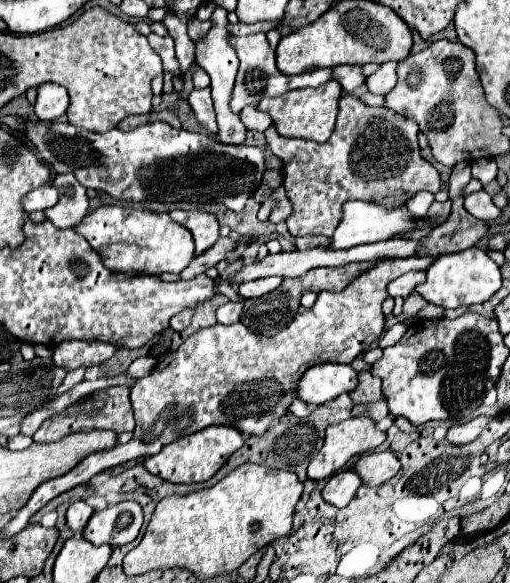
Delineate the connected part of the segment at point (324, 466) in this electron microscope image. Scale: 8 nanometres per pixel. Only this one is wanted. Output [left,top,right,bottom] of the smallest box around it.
[308,416,386,480]

